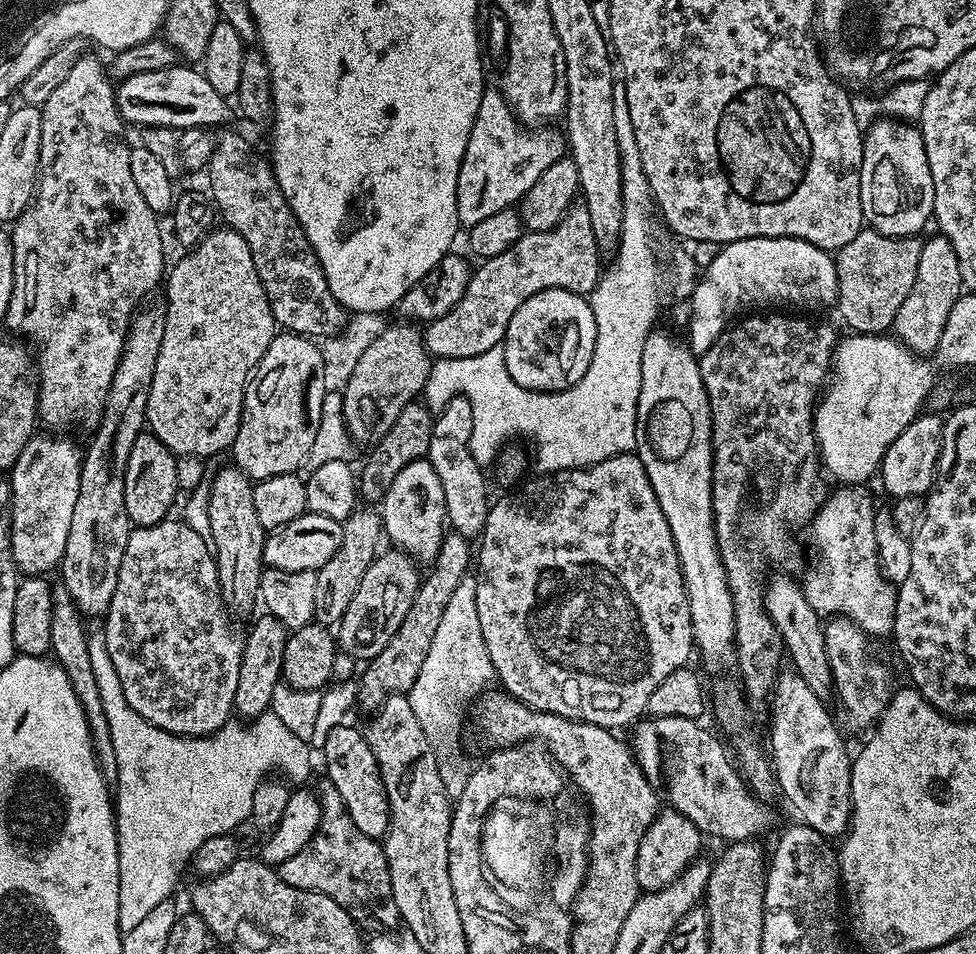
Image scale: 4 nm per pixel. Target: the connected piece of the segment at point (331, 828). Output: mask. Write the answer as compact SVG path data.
M327 778L321 779L318 795L320 798L318 830L314 838L310 838L310 842L306 842L306 846L302 846L298 854L294 854L294 858L286 858L286 862L278 865L282 882L298 890L321 892L326 894L326 898L334 898L334 902L338 902L338 906L342 906L342 910L349 912L365 929L376 928L379 924L384 930L395 929L392 927L395 924L399 925L401 919L398 906L394 906L394 890L390 890L390 870L381 841L370 839L366 834L362 834L362 830L358 830L358 826L354 826L354 818L350 818L346 802L342 802L342 794L338 794L338 790Z

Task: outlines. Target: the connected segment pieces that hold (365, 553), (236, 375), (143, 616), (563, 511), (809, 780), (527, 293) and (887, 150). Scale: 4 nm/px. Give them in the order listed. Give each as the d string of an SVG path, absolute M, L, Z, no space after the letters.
M357 507L343 521L342 546L334 550L334 558L326 562L317 570L317 585L315 587L314 616L315 623L329 626L339 625L342 614L346 614L346 606L350 606L350 598L358 591L358 585L362 582L362 574L371 566L372 561L378 555L378 549L382 541L381 513L375 507Z
M227 226L213 227L208 235L200 239L195 248L185 251L184 257L176 265L169 267L166 272L166 288L168 284L168 296L164 305L166 314L166 330L162 334L162 346L158 349L158 362L154 362L154 374L150 382L150 394L148 395L148 418L147 427L153 436L157 436L170 451L179 456L199 456L209 458L216 456L219 452L227 453L232 443L236 441L240 415L244 409L244 391L248 385L248 377L258 366L262 354L270 346L270 342L278 335L278 325L274 314L268 305L266 290L262 290L262 282L258 278L258 270L254 266L254 258L250 254L250 246L246 246L246 238Z
M165 518L156 525L133 527L130 538L126 542L126 554L122 554L122 566L118 570L118 586L114 586L114 598L110 602L102 627L106 634L106 650L110 650L110 658L118 669L118 682L122 682L122 694L126 694L126 702L130 702L130 706L134 706L134 710L138 710L138 714L142 714L146 722L172 732L175 736L208 736L229 723L233 715L234 690L238 690L238 670L242 666L245 637L241 633L240 635L236 633L235 626L228 621L230 616L226 611L223 595L220 593L216 557L209 541L194 534L194 530L190 530L190 526L185 524L183 519L172 519Z
M632 452L606 458L591 464L589 468L567 468L561 472L536 474L533 480L527 480L512 490L517 492L502 497L497 504L495 501L489 507L486 526L478 537L480 548L478 544L478 555L474 560L478 586L478 622L482 622L482 638L486 642L490 662L496 668L496 680L504 683L501 684L503 691L515 700L522 701L528 708L581 720L609 730L627 729L647 713L650 694L654 694L654 689L669 674L674 674L674 670L685 667L691 661L688 659L694 656L688 591L666 514L662 514L662 506L658 506L654 486L650 486L650 478L646 478L642 462Z
M784 670L776 677L776 687L773 688L770 703L776 707L772 716L772 752L770 748L770 763L774 769L774 779L778 785L779 795L784 795L792 803L799 819L806 826L818 830L826 838L843 837L848 830L852 817L852 795L850 794L850 778L852 777L853 757L848 756L848 748L836 729L830 713L824 709L825 701L795 671Z
M573 206L569 208L563 218L558 222L558 226L554 226L550 230L545 232L529 232L525 231L522 236L518 238L516 242L504 253L498 254L496 257L490 257L485 259L478 267L473 271L470 282L466 286L466 294L462 294L462 298L458 298L458 302L452 307L445 316L439 316L438 319L431 321L423 329L424 345L431 352L433 357L445 360L446 358L470 358L474 354L486 354L486 350L491 348L501 347L504 343L504 335L508 329L508 323L510 318L514 318L514 310L518 310L518 306L522 306L522 302L526 302L526 298L534 298L534 294L538 294L542 290L550 290L551 288L557 288L558 290L570 290L571 292L577 292L579 296L587 297L591 292L596 289L596 283L600 281L602 275L602 263L600 264L600 255L602 255L602 249L598 241L594 238L594 225L590 222L590 210L585 206Z
M880 118L880 121L873 126L872 129L867 129L866 135L864 137L864 157L862 158L862 174L860 175L860 197L862 198L862 214L864 215L864 223L869 229L873 232L881 232L884 236L907 236L909 238L915 237L916 232L923 230L927 224L930 224L930 221L933 219L932 211L934 210L934 178L930 178L930 162L926 162L926 146L922 140L922 134L920 133L919 127L912 122L901 122L895 118Z

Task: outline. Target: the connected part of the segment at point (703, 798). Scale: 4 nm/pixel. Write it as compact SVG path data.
M644 718L631 729L630 747L640 763L640 769L654 786L659 785L671 807L677 808L705 837L717 836L723 842L739 842L760 838L763 832L772 828L772 808L763 799L757 798L750 791L745 777L738 771L737 765L728 757L724 744L708 728L703 728L700 720L690 718Z

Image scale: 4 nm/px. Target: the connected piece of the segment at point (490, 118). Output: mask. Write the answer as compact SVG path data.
M485 87L482 94L482 102L478 102L478 114L474 118L474 126L470 130L470 142L466 142L466 154L462 154L462 166L458 170L458 218L461 225L471 226L487 218L490 214L497 214L503 208L515 205L526 194L526 190L530 190L530 186L534 186L534 182L538 182L538 178L542 178L542 173L550 166L554 166L554 162L565 159L566 156L566 136L563 131L560 132L556 126L540 126L533 130L531 127L525 126L521 121L517 120L516 113L512 111L508 104L508 99L504 97L503 91L499 87Z

